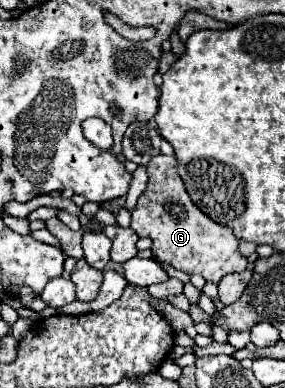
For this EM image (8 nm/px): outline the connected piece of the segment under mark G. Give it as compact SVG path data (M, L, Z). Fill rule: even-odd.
M158 155L148 165L148 187L140 195L130 227L138 237L152 239L152 253L156 261L168 263L188 275L202 275L206 281L218 283L226 273L238 273L246 269L248 259L238 251L238 237L224 225L210 221L190 199L184 183L178 175L176 157Z

